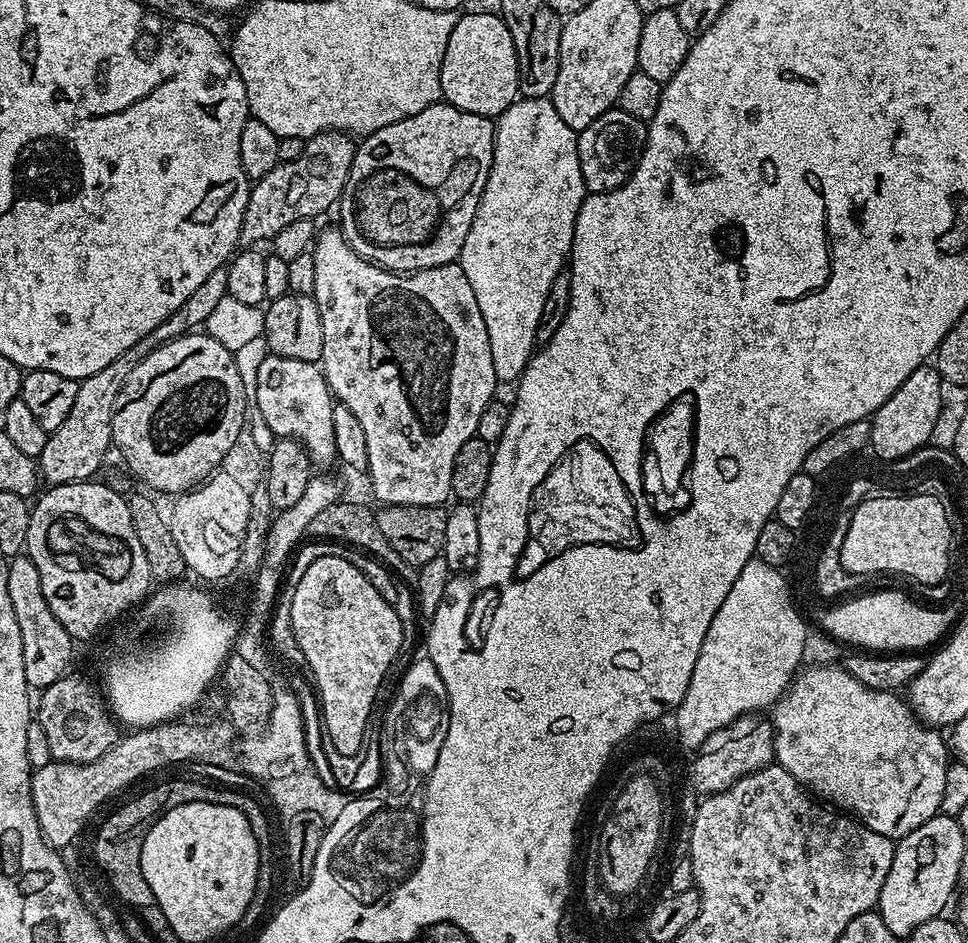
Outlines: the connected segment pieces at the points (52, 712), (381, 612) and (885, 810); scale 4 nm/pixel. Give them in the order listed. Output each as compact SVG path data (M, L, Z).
M72 675L60 676L58 682L39 693L40 704L38 700L34 716L46 734L53 761L61 764L92 764L116 744L118 724L101 689L96 689L84 676Z
M324 557L311 562L296 584L293 605L288 618L292 625L292 636L316 679L316 688L320 691L320 708L324 711L324 728L328 731L327 743L338 750L342 758L356 758L364 744L364 735L368 732L368 719L372 716L372 707L376 704L376 695L404 644L406 633L398 614L370 586L366 574L351 565L345 557Z
M820 664L817 668L806 668L793 679L788 691L776 701L770 712L770 715L772 715L770 723L776 741L775 763L786 769L805 790L815 794L821 801L851 814L870 830L874 830L894 842L900 840L906 834L910 834L910 830L918 830L918 826L922 826L922 822L937 816L945 803L948 790L950 751L945 737L935 727L925 724L908 707L907 699L903 695L894 692L883 692L882 690L870 690L870 686L864 686L858 678L854 678L842 666L836 665L835 668L832 664Z

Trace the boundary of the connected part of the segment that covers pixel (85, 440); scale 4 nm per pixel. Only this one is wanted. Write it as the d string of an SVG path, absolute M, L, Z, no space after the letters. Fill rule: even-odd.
M227 267L214 270L214 274L210 274L210 278L206 278L206 282L202 282L202 286L198 286L198 290L194 290L194 294L190 294L190 298L186 298L186 302L182 302L182 306L178 306L178 310L174 310L170 318L166 318L166 322L154 326L154 330L150 330L146 338L134 342L134 346L130 346L126 354L118 354L118 358L114 358L110 366L105 366L103 370L98 370L98 374L90 374L90 378L79 381L73 409L58 430L49 433L46 446L38 457L38 470L43 481L45 478L49 485L70 484L91 480L97 475L95 472L104 464L104 455L107 454L108 448L110 452L113 447L112 419L117 409L118 394L122 386L126 386L134 366L138 366L142 358L146 358L163 344L177 340L179 336L186 336L203 326L206 318L210 318L210 313L218 307L218 302L222 302L222 298L228 295L227 273Z

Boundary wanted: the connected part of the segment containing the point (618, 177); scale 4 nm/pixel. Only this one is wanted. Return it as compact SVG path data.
M614 107L606 114L594 118L586 130L578 133L578 162L582 166L584 187L589 193L609 192L625 184L632 176L648 137L647 123Z

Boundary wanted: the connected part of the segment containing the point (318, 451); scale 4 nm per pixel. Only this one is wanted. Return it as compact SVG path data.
M269 354L257 372L257 404L262 418L273 437L297 440L305 448L313 465L326 470L337 463L334 446L334 397L319 363L302 362L298 358L286 358Z

